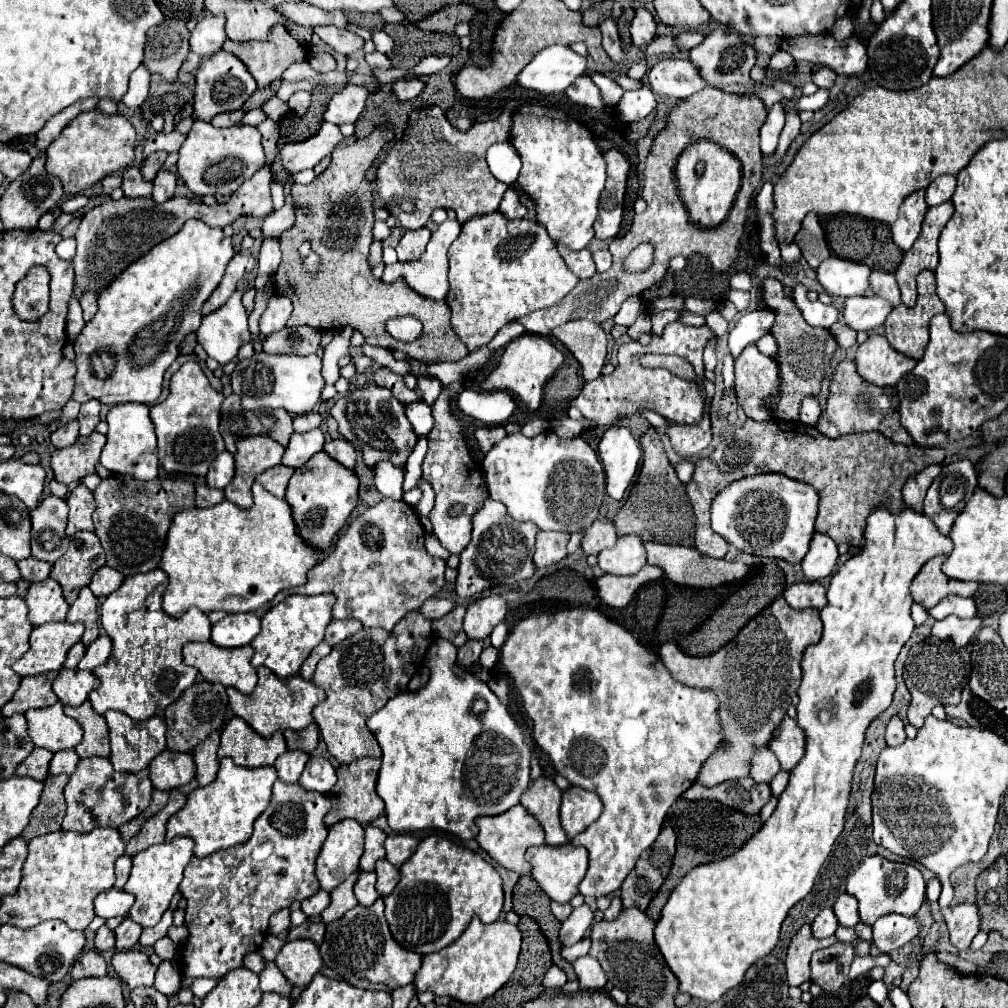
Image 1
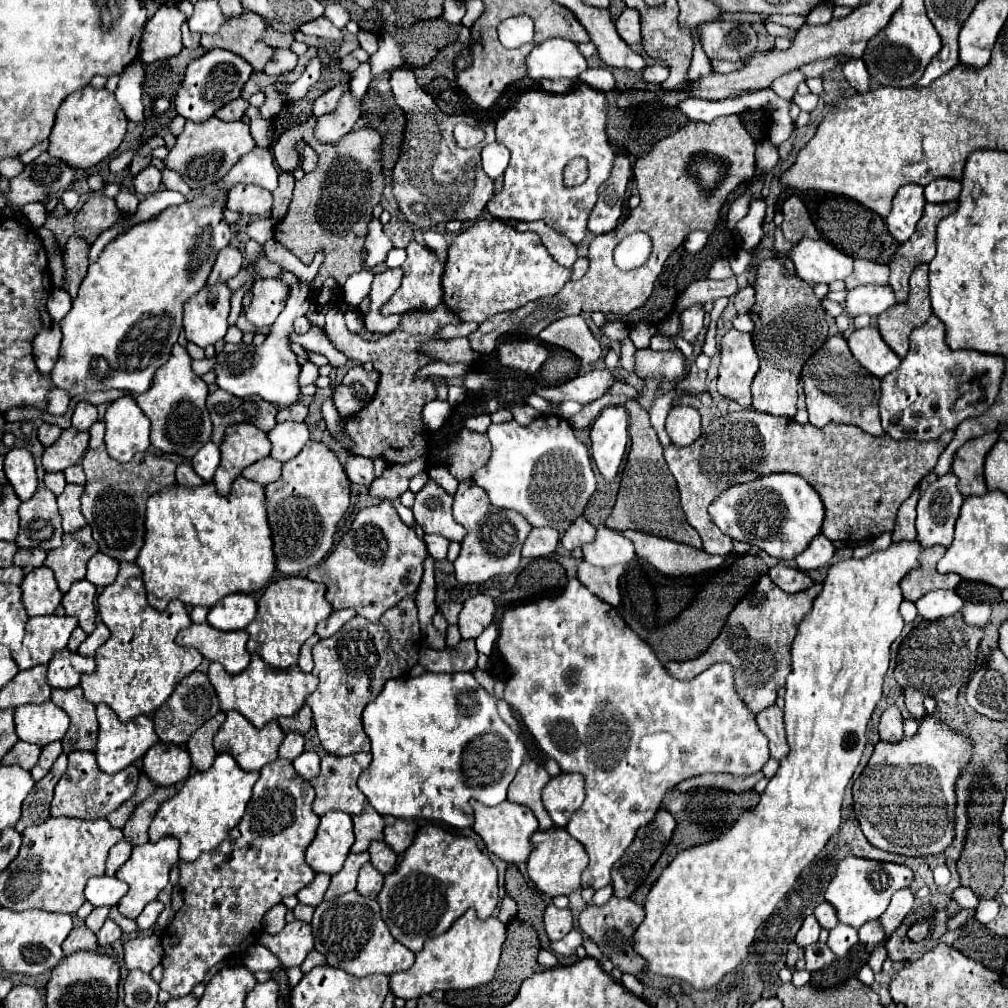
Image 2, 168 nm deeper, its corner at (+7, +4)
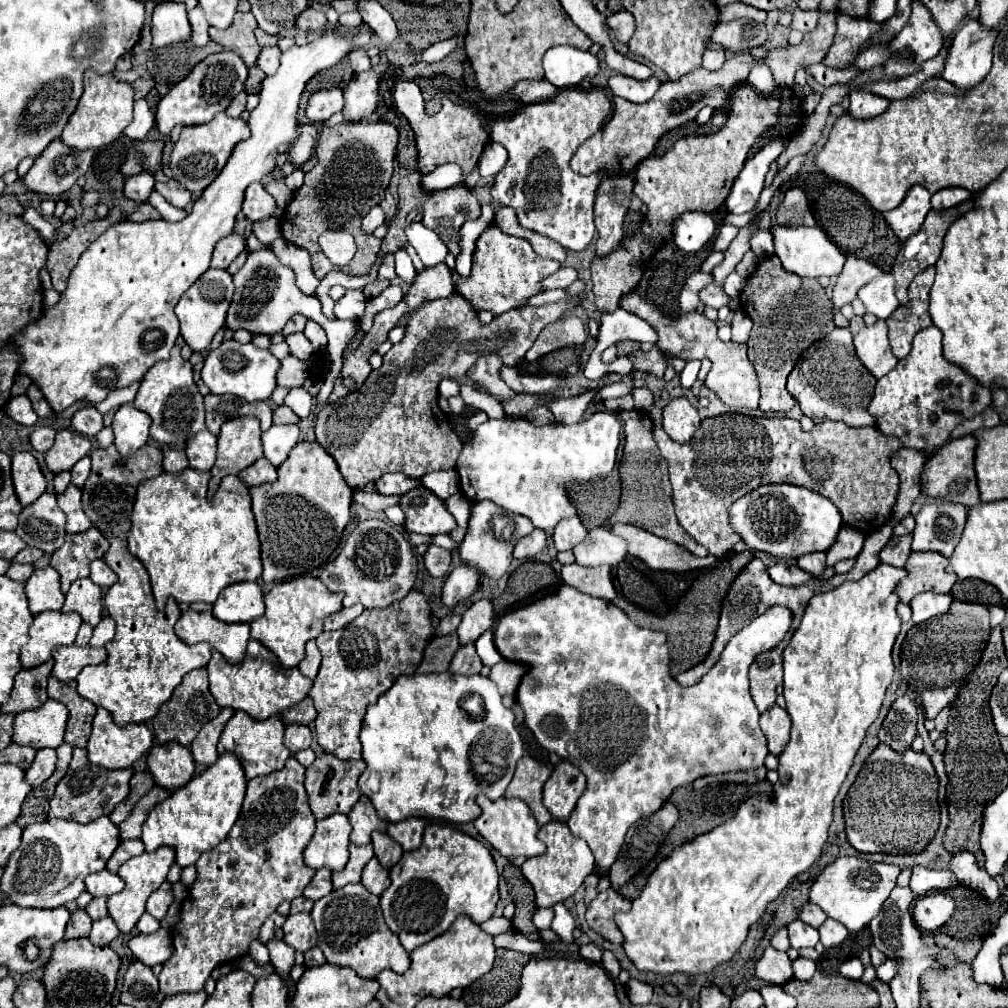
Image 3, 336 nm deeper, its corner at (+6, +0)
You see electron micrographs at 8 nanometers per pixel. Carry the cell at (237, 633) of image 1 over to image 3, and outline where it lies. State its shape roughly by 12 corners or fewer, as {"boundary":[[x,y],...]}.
{"boundary":[[257,582],[227,586],[213,604],[221,622],[253,622],[263,616]]}

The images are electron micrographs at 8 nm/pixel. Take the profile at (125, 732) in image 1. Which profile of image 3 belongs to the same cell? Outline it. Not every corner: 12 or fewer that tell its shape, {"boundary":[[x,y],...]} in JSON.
{"boundary":[[97,708],[89,762],[129,768],[153,744],[145,724],[117,726]]}

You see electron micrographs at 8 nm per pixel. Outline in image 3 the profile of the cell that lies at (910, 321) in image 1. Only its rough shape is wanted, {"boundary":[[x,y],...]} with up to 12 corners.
{"boundary":[[935,266],[917,274],[909,302],[887,318],[897,358],[911,350],[913,336],[931,326],[929,290]]}

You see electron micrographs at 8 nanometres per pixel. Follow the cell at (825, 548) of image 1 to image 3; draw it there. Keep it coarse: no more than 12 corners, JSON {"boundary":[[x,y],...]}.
{"boundary":[[809,552],[797,558],[797,566],[811,576],[827,570],[825,552]]}

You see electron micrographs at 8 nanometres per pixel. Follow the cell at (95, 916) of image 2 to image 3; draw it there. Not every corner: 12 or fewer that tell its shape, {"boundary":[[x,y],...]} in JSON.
{"boundary":[[95,896],[89,902],[87,912],[93,920],[107,916],[103,896]]}

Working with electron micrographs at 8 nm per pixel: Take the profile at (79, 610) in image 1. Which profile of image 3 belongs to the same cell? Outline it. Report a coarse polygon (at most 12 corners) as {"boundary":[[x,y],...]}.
{"boundary":[[91,578],[75,580],[63,610],[97,626],[103,618],[103,588]]}

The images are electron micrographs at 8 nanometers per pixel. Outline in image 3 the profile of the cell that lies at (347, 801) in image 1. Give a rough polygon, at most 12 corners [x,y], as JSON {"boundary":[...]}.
{"boundary":[[321,754],[307,768],[313,816],[349,814],[363,760]]}

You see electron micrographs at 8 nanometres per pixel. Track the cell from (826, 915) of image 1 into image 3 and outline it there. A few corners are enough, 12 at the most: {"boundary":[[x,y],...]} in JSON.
{"boundary":[[801,920],[789,928],[791,946],[813,948],[819,932]]}

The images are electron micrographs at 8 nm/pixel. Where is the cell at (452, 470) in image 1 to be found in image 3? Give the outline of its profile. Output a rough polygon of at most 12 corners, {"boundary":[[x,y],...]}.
{"boundary":[[427,488],[399,496],[405,530],[451,534],[455,518]]}

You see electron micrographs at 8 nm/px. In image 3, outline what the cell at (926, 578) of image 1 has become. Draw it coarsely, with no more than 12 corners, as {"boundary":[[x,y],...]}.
{"boundary":[[911,552],[895,588],[901,602],[927,590],[947,594],[957,580],[937,552]]}

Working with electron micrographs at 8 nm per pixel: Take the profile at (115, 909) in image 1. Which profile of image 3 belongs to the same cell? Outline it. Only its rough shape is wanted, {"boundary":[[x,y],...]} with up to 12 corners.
{"boundary":[[109,870],[87,876],[93,896],[111,896],[125,882]]}

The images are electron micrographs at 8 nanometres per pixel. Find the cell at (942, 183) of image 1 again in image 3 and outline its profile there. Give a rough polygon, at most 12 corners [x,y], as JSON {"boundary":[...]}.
{"boundary":[[945,188],[931,196],[933,210],[947,210],[969,198],[965,188]]}

